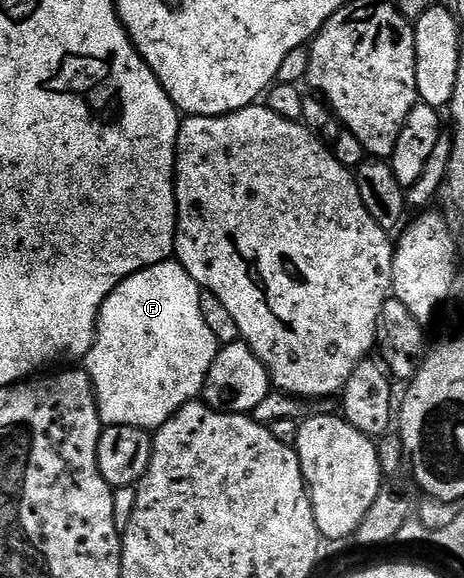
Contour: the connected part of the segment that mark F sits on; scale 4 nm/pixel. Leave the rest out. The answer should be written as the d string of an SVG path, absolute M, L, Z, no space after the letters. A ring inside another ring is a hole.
M170 257L163 263L156 263L150 267L144 267L139 273L127 277L122 281L121 286L116 287L115 290L105 298L101 306L101 312L97 315L97 330L93 332L93 344L90 345L88 351L86 351L83 356L83 362L85 362L85 364L83 364L83 370L85 374L89 376L89 380L93 382L93 396L97 399L97 412L105 427L127 425L128 427L143 427L146 429L159 428L164 425L183 404L194 402L194 400L204 392L207 373L215 361L219 344L215 336L211 333L211 329L207 329L207 325L203 321L203 311L199 309L201 292L201 288L198 287L197 282L191 277L191 273L187 273L187 269L183 269L183 265L178 263L176 258Z

